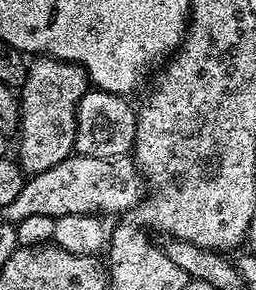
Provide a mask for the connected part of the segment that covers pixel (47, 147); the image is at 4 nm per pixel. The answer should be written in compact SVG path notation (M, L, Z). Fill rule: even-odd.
M37 56L28 63L25 85L19 90L21 139L17 142L16 154L26 175L47 172L47 168L55 168L55 164L74 153L77 105L90 86L85 69L73 62Z

